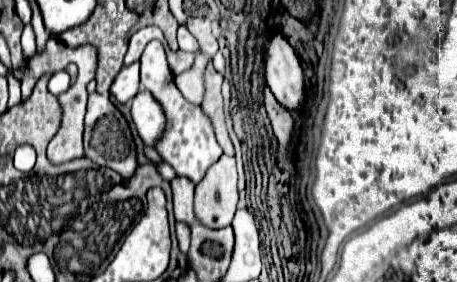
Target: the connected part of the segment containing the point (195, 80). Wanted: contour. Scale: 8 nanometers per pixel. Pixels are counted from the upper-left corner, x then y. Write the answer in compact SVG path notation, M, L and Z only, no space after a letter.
M196 58L194 66L190 72L184 72L180 76L174 78L178 90L186 96L188 102L192 104L200 104L202 102L202 96L204 96L204 86L202 86L202 72L206 68L208 60L206 58Z

